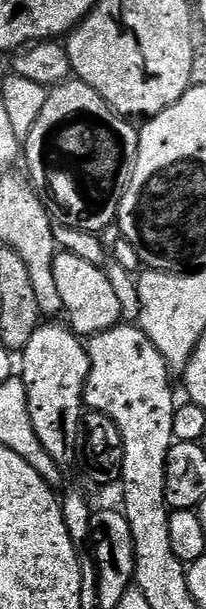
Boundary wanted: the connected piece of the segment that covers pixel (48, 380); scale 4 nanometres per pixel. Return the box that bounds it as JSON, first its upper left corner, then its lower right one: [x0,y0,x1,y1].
[19,324,89,468]

